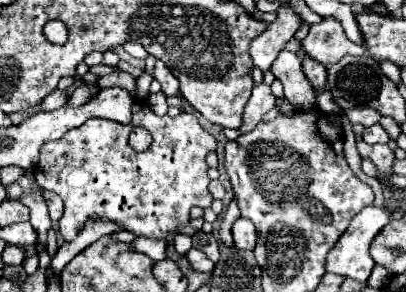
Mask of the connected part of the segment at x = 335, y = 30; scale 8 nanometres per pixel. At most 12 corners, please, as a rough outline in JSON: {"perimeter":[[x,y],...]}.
{"perimeter":[[335,18],[309,28],[301,50],[325,68],[362,56]]}

